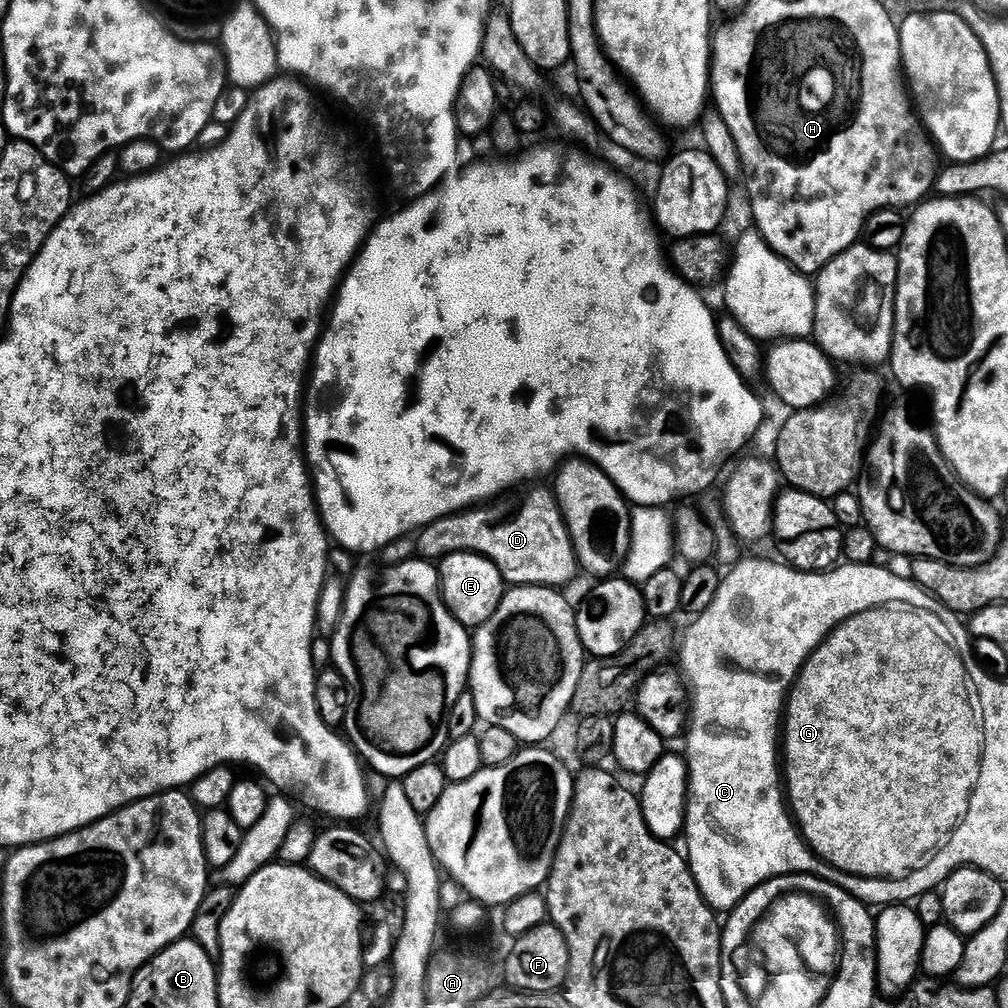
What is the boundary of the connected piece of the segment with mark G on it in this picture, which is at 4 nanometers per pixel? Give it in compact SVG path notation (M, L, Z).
M871 608L868 616L860 616L860 620L852 620L852 624L842 622L800 667L782 717L782 776L786 781L786 800L804 843L830 867L868 872L868 876L896 876L896 872L908 872L912 864L924 860L924 852L936 848L936 840L956 824L956 816L964 813L968 788L972 788L972 780L976 780L980 732L976 732L976 720L972 720L972 700L968 700L968 684L964 684L964 668L960 668L963 660L956 660L957 654L959 652L952 652L952 648L944 644L944 632L940 632L934 614L920 616L920 612L901 612L899 608L895 612Z

